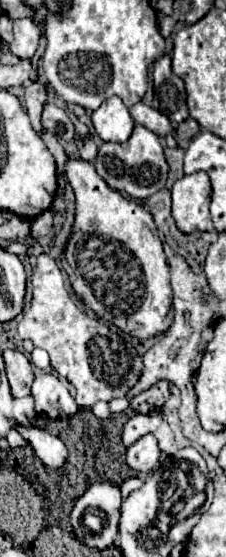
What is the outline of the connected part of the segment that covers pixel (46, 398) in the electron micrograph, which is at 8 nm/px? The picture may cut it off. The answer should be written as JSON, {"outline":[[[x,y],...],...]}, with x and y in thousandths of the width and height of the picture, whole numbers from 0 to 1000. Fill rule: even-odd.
{"outline":[[[235,671],[164,675],[137,707],[155,715],[164,743],[208,750],[305,750],[358,736],[296,693]]]}

